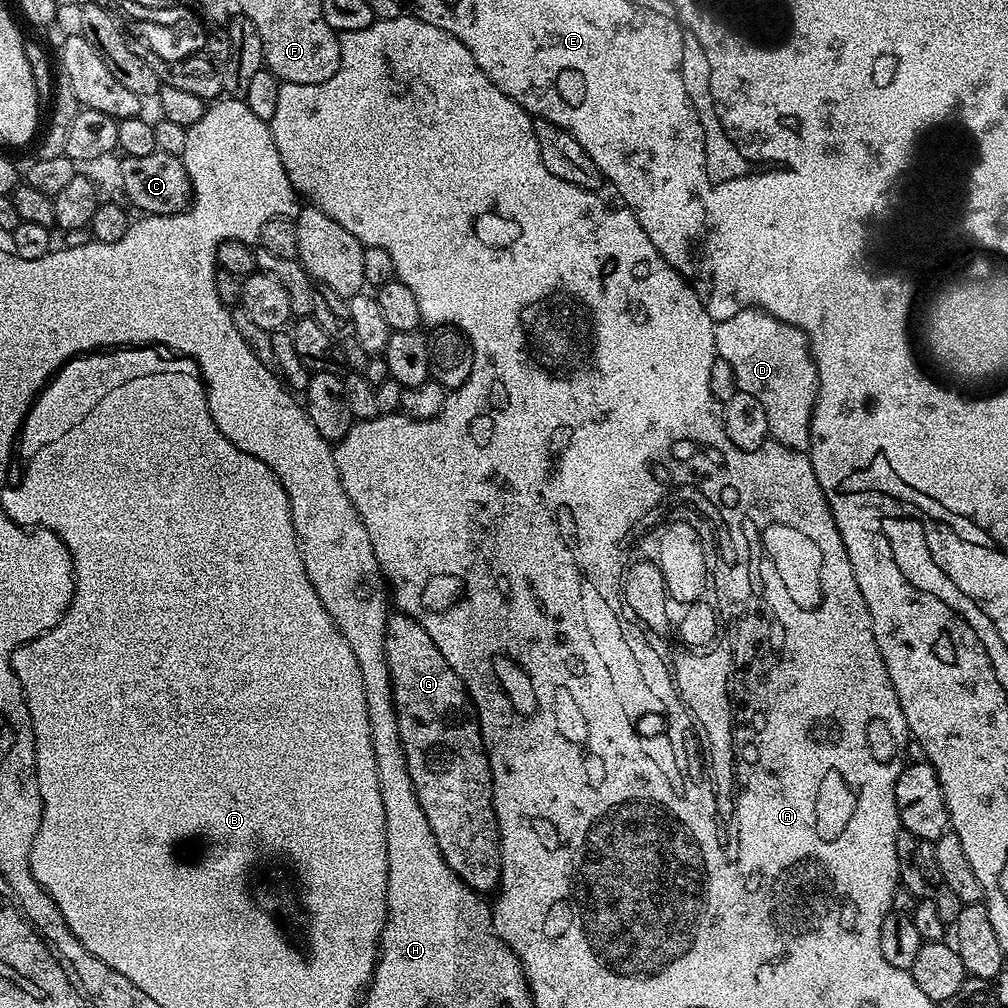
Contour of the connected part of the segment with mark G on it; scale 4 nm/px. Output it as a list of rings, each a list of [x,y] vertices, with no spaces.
[[[399,610],[393,611],[386,622],[386,662],[392,679],[394,710],[398,718],[398,734],[406,754],[410,782],[418,794],[418,802],[434,830],[442,858],[458,874],[467,888],[481,894],[495,893],[500,883],[500,831],[496,825],[496,811],[492,801],[492,771],[484,739],[480,733],[480,720],[464,683],[450,670],[450,662],[442,658],[442,650],[434,646],[434,638],[422,630],[414,618]]]

